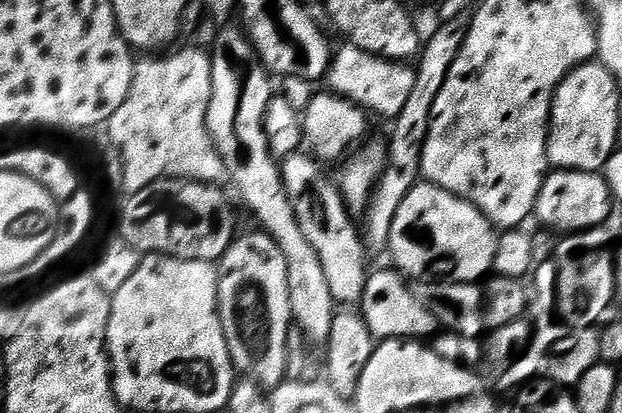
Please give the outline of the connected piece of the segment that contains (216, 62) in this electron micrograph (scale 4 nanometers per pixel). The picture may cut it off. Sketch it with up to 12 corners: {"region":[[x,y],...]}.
{"region":[[238,26],[215,35],[210,137],[288,266],[293,323],[332,334],[324,266],[270,154],[271,73]]}

